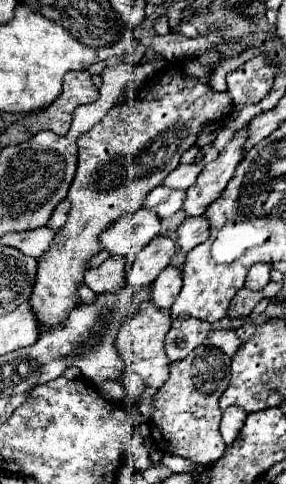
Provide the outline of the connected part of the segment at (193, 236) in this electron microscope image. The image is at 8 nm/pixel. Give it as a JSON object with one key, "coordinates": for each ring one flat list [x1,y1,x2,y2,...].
{"coordinates":[[195,217,193,221,183,221,183,225,177,229,177,243,183,251,191,251,199,243,207,241,209,237,209,219,207,217]]}

